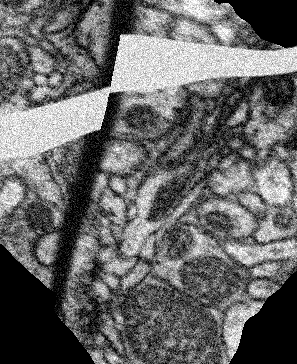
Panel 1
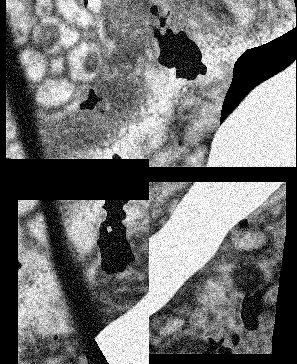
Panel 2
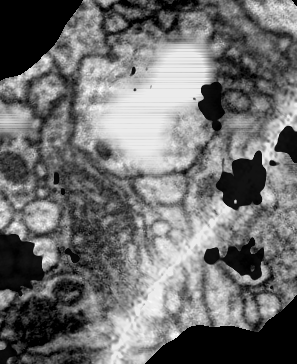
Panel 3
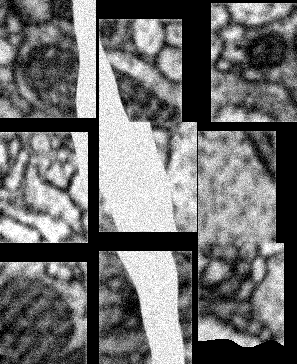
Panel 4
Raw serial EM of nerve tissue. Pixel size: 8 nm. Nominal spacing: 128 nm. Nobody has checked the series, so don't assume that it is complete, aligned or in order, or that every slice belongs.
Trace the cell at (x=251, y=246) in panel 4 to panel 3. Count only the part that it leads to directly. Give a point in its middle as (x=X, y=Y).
(x=194, y=26)

